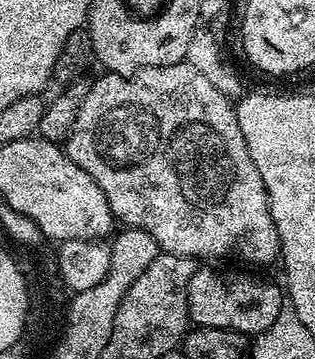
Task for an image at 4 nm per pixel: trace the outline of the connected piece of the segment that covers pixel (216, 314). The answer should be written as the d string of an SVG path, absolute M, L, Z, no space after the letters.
M195 267L186 287L186 315L191 325L199 328L227 328L253 338L268 330L284 310L281 287L245 276L242 272L217 272L214 268Z

